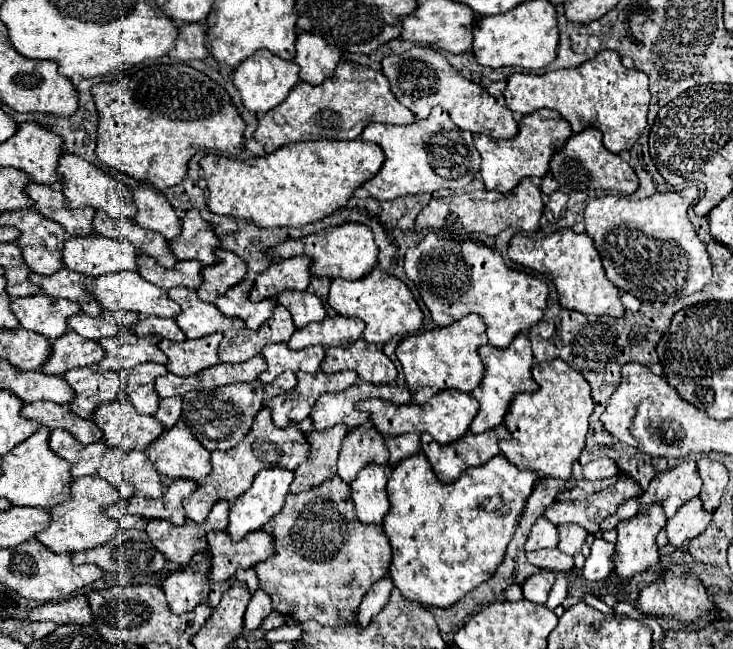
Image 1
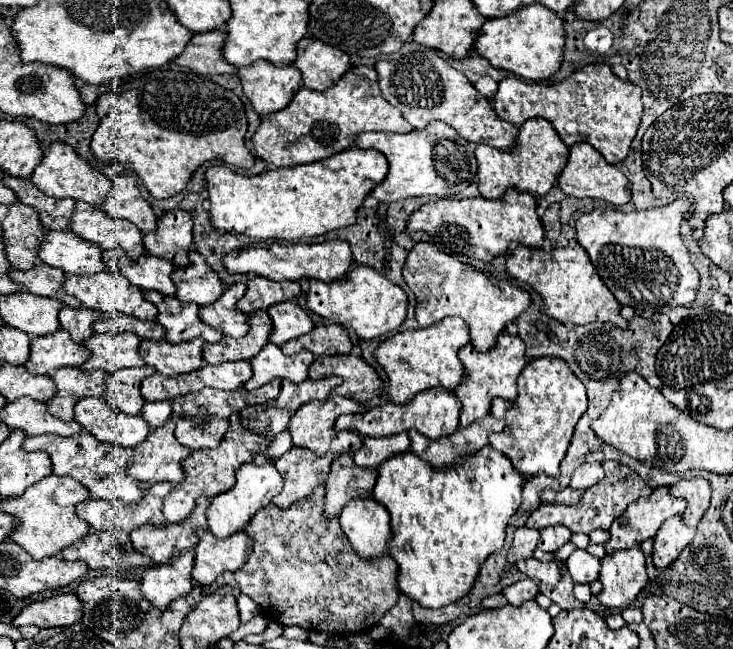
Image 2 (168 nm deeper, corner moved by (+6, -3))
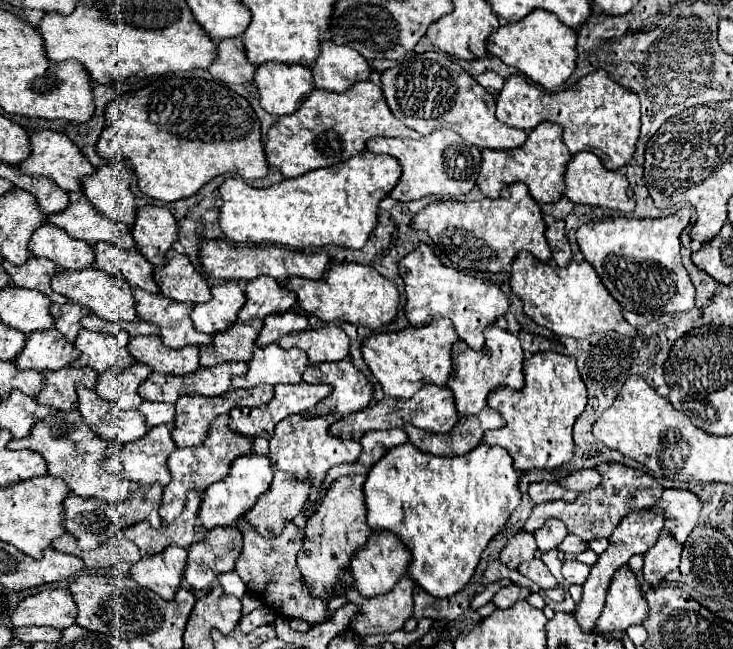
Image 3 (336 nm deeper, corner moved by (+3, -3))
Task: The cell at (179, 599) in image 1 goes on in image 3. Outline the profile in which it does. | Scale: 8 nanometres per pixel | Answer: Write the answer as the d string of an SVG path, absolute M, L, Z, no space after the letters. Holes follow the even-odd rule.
M169 545L165 551L137 561L129 569L129 575L141 587L147 587L165 601L171 601L181 583L185 563L187 563L187 551L177 545Z

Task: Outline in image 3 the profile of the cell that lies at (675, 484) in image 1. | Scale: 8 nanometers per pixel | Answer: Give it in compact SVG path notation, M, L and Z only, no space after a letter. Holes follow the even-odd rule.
M643 511L643 513L633 513L629 515L627 519L623 519L623 523L613 531L613 535L609 537L609 547L599 555L597 563L591 567L591 573L589 573L589 579L583 583L583 599L577 603L577 609L573 611L573 617L577 619L577 625L581 627L581 631L593 631L593 625L597 621L597 617L601 615L603 611L603 605L605 605L605 595L607 595L607 589L611 585L611 579L615 575L615 571L623 565L627 565L627 561L633 557L633 555L643 555L647 549L651 549L659 537L663 529L663 519L661 515L655 515L651 521L649 521L649 513Z

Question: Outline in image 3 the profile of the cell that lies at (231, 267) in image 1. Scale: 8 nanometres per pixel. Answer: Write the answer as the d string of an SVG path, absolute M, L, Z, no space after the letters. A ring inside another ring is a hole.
M169 249L165 259L165 267L155 267L153 271L153 279L159 285L161 295L179 303L205 303L211 299L207 281L195 271L185 255Z

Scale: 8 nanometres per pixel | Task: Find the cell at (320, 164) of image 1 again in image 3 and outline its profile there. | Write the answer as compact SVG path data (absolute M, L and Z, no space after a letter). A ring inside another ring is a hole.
M369 151L351 157L341 167L315 169L295 179L283 179L281 183L267 189L255 189L247 185L241 177L231 177L225 179L225 183L219 187L223 199L223 207L219 211L221 215L219 225L223 235L235 243L273 243L299 251L307 247L313 249L327 245L361 249L377 225L379 201L389 195L389 191L397 185L399 177L401 177L401 165L393 157L373 155Z

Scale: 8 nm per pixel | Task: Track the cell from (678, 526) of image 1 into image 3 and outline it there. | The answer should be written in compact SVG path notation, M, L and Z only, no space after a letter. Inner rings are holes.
M661 531L657 543L645 553L645 565L643 565L643 579L653 587L663 581L663 577L679 567L681 557L681 545L675 543L675 539Z

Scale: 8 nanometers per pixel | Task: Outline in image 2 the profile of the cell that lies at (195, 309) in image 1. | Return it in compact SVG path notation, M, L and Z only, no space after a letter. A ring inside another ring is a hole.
M144 291L144 297L158 307L156 321L166 329L166 341L182 343L196 337L204 337L214 343L222 339L222 333L202 323L196 303L182 303L176 297L158 295L158 291Z

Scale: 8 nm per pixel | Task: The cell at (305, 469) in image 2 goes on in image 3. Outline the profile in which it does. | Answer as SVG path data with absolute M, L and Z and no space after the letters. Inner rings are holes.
M275 471L273 483L249 513L241 515L259 535L271 539L281 535L285 523L293 521L309 497L309 483L297 483L293 475Z

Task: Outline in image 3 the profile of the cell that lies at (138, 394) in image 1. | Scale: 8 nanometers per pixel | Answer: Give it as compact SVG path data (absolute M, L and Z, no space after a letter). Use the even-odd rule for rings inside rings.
M133 363L129 369L109 369L99 373L95 383L95 393L101 399L117 403L121 409L137 409L141 405L141 397L137 387L151 375L151 369L141 363Z

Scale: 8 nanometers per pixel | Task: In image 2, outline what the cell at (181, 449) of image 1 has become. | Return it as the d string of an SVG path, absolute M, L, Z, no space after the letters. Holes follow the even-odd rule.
M168 419L162 427L154 429L146 441L130 451L128 473L142 483L182 483L182 459L190 453L174 437L174 421Z

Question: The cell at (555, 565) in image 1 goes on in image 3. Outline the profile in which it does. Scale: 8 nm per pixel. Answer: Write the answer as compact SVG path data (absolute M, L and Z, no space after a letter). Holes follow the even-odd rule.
M531 559L531 561L521 563L521 565L517 567L517 571L519 571L521 575L525 575L527 579L531 579L533 583L537 583L543 591L545 591L545 589L553 589L553 587L557 585L557 581L555 581L555 577L551 575L551 571L549 571L549 569L545 567L545 563L539 561L539 559Z

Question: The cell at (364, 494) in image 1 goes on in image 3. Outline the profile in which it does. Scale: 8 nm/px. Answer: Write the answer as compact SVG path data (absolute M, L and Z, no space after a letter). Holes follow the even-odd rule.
M371 533L367 545L361 551L357 551L357 555L353 557L351 563L353 587L365 599L385 595L397 585L401 577L407 575L409 563L411 563L411 553L407 551L407 547L401 543L399 537L395 537L393 533Z

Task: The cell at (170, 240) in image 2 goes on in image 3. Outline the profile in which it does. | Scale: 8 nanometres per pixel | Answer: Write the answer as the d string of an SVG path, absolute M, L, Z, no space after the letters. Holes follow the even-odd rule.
M137 207L131 235L139 245L141 255L145 255L151 265L163 267L165 253L177 241L177 221L167 207Z

